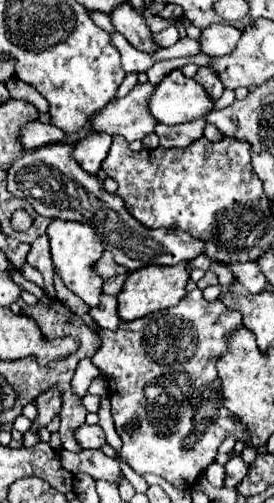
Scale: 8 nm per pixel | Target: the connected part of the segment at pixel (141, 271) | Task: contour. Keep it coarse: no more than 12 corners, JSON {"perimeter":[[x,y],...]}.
{"perimeter":[[188,262],[128,274],[118,314],[130,322],[186,296]]}

